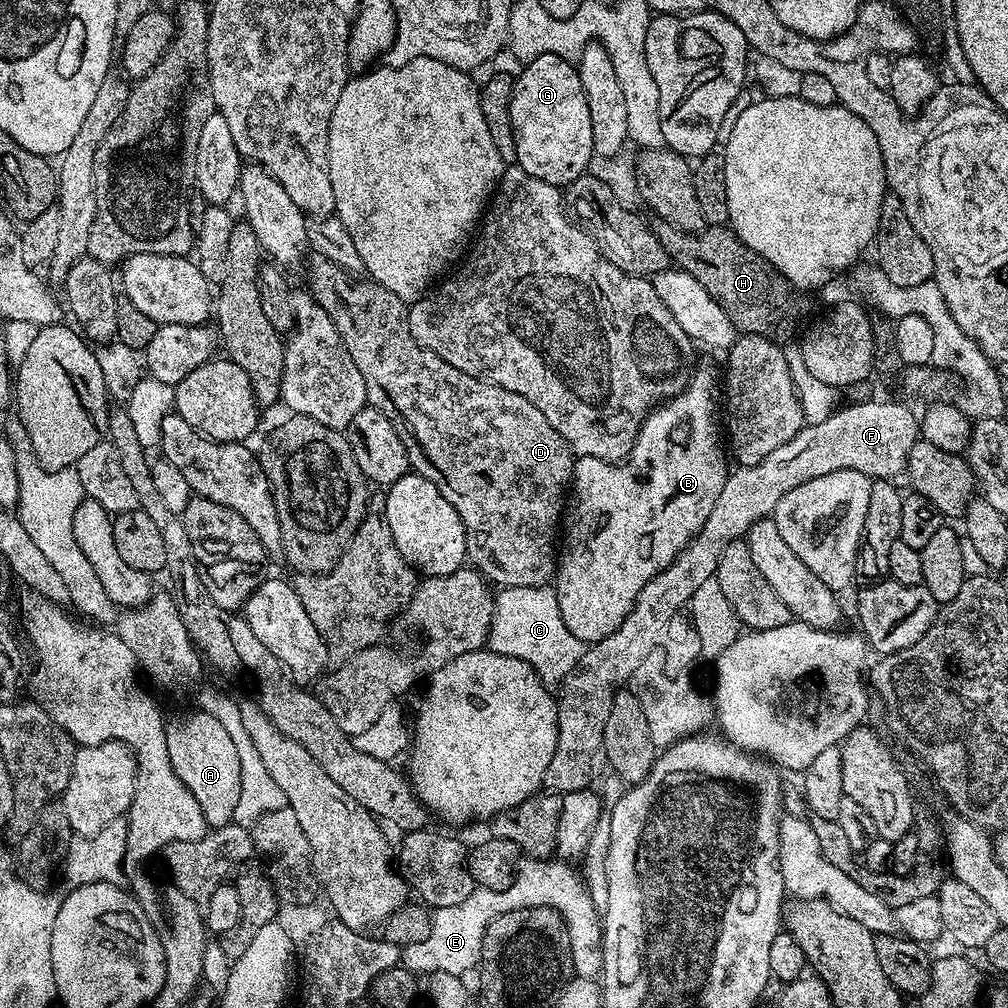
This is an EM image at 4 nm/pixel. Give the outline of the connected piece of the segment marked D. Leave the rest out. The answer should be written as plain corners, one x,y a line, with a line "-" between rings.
316,258
308,276
312,279
312,288
310,287
312,299
322,306
322,310
326,310
326,314
330,314
340,335
340,341
346,346
350,358
354,358
354,366
358,366
358,371
362,374
362,382
366,382
368,404
377,408
393,423
398,438
402,440
402,446
405,447
405,452
409,456
411,471
415,475
434,482
434,486
438,486
442,498
446,498
446,502
450,502
450,506
454,506
454,510
458,510
458,518
462,518
462,526
466,534
467,559
470,561
471,567
477,569
481,576
501,589
551,585
558,567
558,541
562,536
560,515
564,512
564,487
567,484
569,487
574,476
574,453
572,447
566,442
566,438
562,438
562,434
558,434
558,430
554,430
554,426
550,426
546,414
542,414
542,410
538,410
538,406
534,406
534,402
522,398
522,394
514,394
502,386
489,384
487,380
480,380
477,376
466,374
462,370
450,366
450,362
438,358
438,354
434,354
423,348
418,342
414,342
408,325
409,305
402,298
398,298
398,294
386,290
386,286
377,284
371,278
352,275
342,266
323,258

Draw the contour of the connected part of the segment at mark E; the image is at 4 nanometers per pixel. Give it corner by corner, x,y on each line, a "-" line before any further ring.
531,858
523,859
517,865
514,882
506,890
496,892
487,890
485,887
475,888
466,902
458,902
453,908
437,908
431,913
432,925
430,926
430,936
424,942
418,942
420,945
420,956
428,956
424,960
424,974
434,972
449,972
458,977
463,977
464,972
468,972
477,967
482,954
482,942
486,934
486,928
496,917
509,913
510,910
533,908
534,906
546,906
548,909
558,910
562,915
563,921
567,926
567,938
569,948
569,961
573,973
577,976
588,979
597,979
603,971
604,953
602,947
603,925
598,921
598,911
595,909
593,900
588,892
585,883
582,883
581,877
572,868
571,863
556,860
534,860

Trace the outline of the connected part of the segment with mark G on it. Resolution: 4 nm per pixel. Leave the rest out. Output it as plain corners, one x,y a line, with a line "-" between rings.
542,54
527,61
518,75
510,98
516,164
526,174
542,178
542,182
566,186
574,178
585,175
589,171
588,163
594,160
590,106
586,106
577,65
558,54

